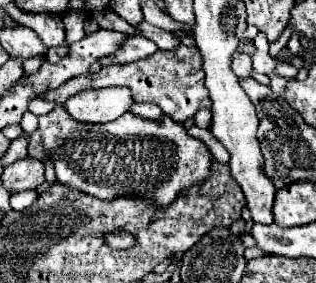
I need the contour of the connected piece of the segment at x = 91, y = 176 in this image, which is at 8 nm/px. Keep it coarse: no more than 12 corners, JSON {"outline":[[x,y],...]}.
{"outline":[[163,116],[39,118],[29,156],[99,200],[169,206],[207,146]]}

